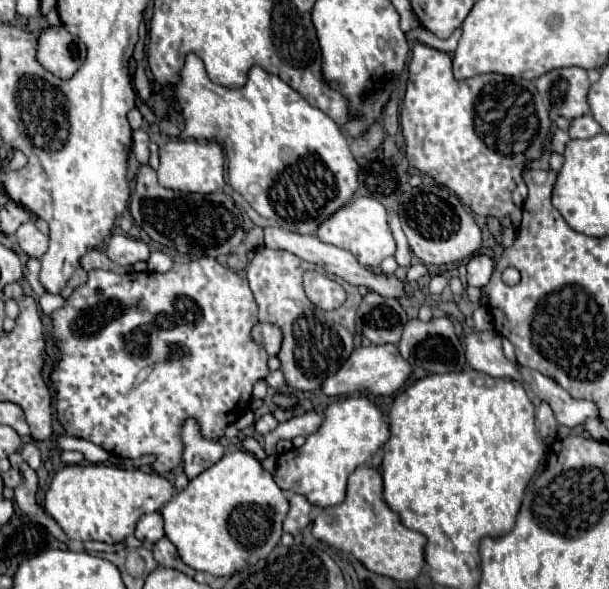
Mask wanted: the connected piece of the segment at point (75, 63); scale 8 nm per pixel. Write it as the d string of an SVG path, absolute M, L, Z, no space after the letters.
M63 26L47 28L39 38L37 60L45 70L55 74L57 78L71 78L85 62L85 56L85 44L73 34L69 34Z

